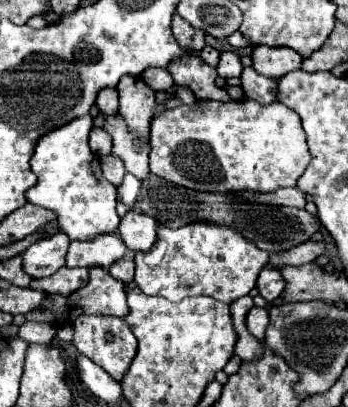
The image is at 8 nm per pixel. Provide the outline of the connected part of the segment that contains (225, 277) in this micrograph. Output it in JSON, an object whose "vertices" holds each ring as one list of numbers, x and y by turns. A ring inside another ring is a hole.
{"vertices":[[192,223,170,229,158,227,158,241,148,253,136,253,134,283,146,295,160,295,168,301,182,301,192,295,208,295,224,303,232,303,248,295,260,271,268,263,268,253,260,251,250,241,244,241,232,227,218,227,212,223]]}

